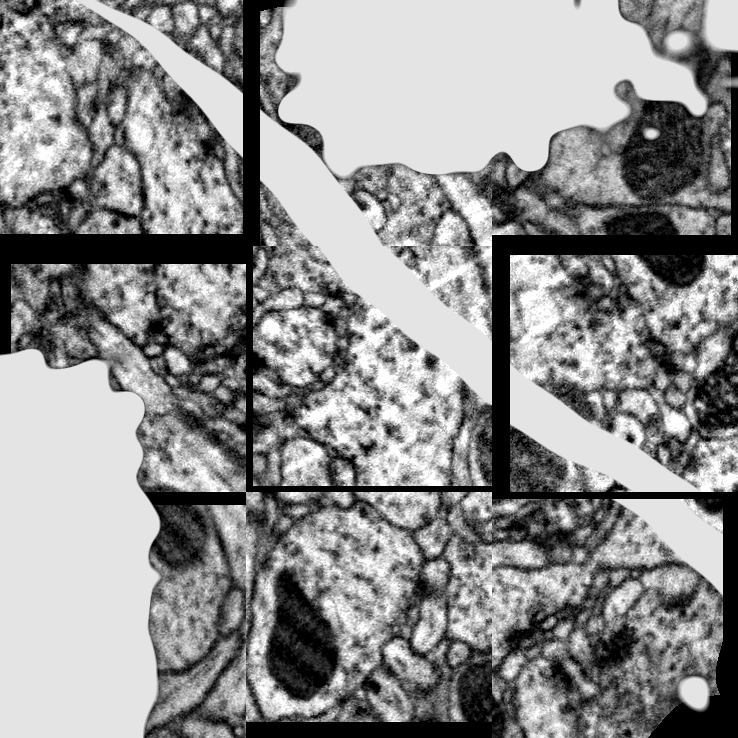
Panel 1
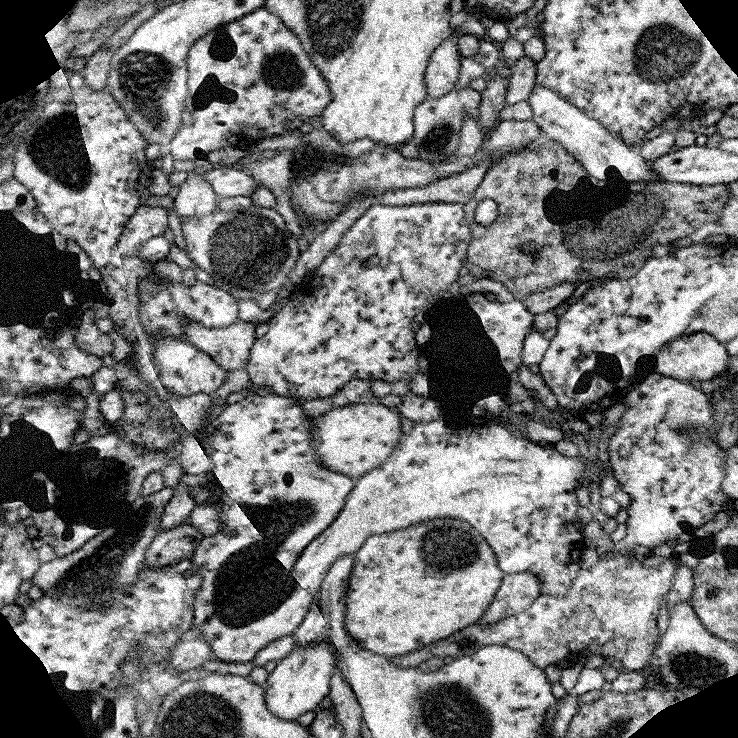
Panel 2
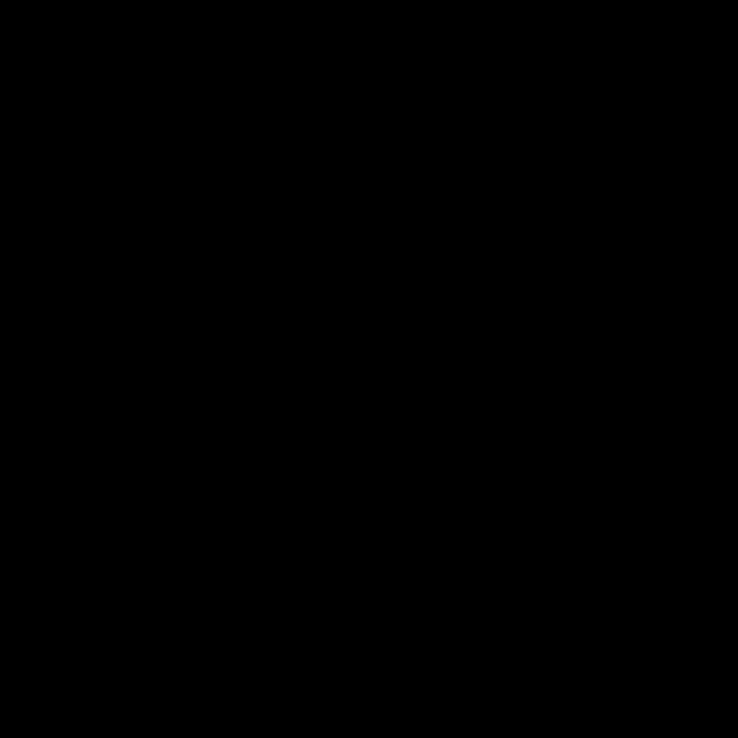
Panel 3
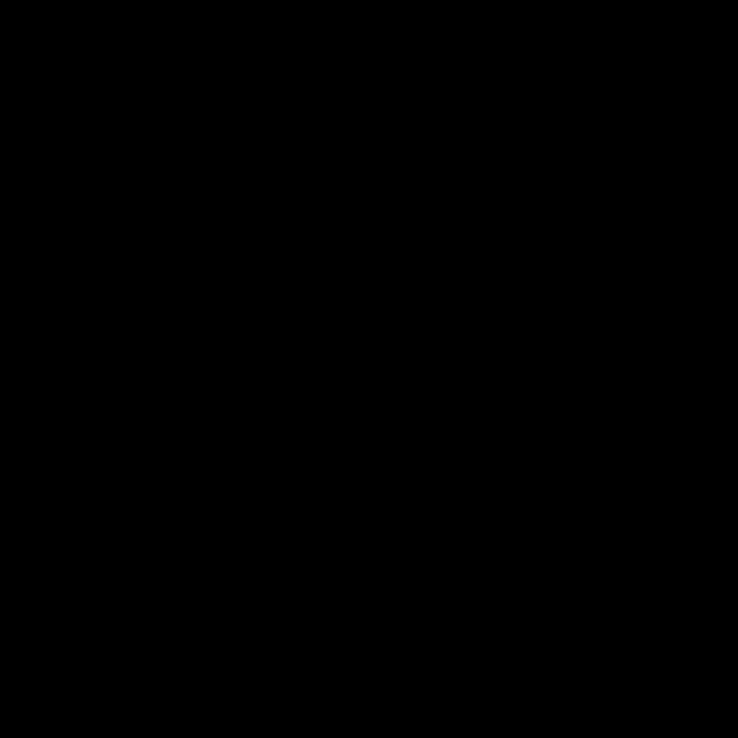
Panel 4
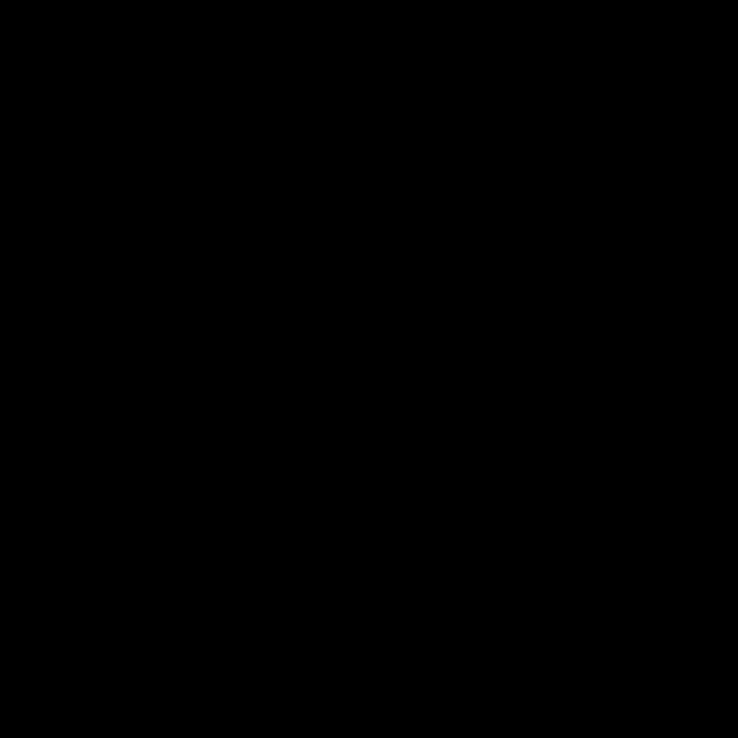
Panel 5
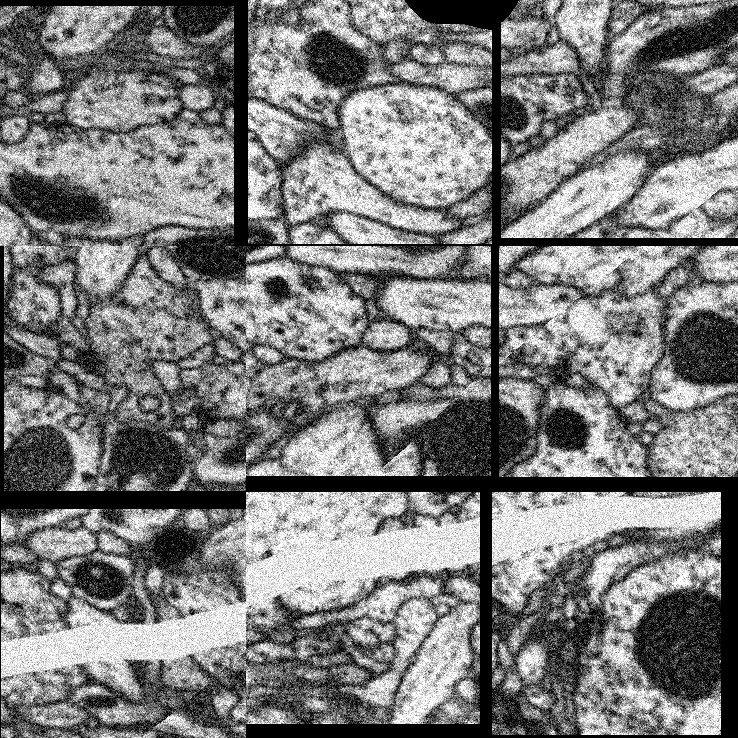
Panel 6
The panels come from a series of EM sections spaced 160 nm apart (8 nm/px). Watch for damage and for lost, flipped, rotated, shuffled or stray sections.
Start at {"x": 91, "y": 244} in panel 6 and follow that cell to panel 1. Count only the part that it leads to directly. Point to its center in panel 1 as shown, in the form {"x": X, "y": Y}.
{"x": 117, "y": 184}

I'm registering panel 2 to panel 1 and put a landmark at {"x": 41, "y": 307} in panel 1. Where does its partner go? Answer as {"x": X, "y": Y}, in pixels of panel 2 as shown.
{"x": 701, "y": 489}

